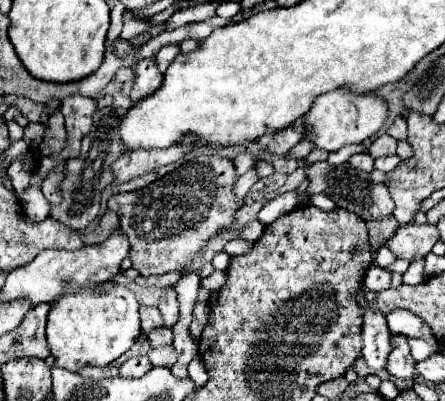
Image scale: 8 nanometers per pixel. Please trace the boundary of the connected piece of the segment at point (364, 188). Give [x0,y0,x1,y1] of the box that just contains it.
[305,161,393,219]

